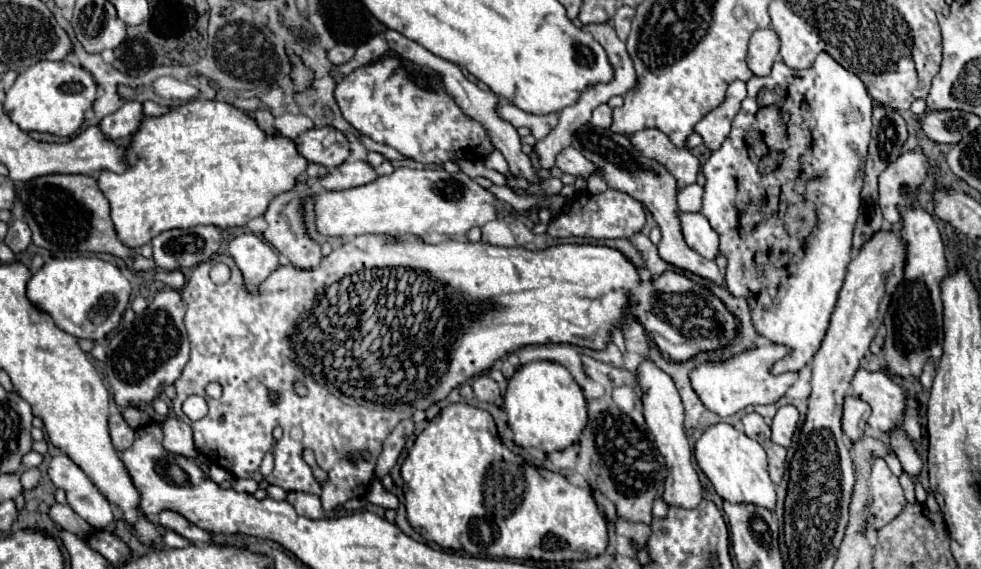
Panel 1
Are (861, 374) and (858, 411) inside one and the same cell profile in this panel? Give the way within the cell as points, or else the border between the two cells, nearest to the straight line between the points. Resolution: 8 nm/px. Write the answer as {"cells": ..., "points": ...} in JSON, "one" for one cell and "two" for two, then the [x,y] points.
{"cells":"two","points":[[851,393],[853,397],[869,404],[871,408],[871,414],[868,419],[869,428]]}

